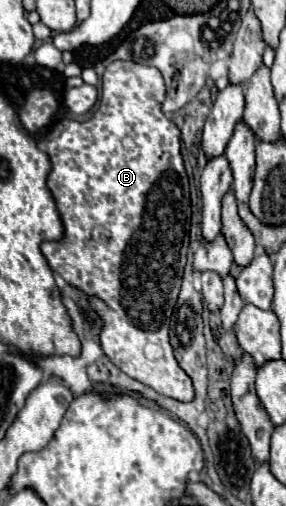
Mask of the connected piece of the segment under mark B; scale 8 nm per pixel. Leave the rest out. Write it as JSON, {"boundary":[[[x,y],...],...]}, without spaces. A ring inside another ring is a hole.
{"boundary":[[[114,61],[106,67],[102,77],[102,101],[94,117],[86,123],[64,118],[42,141],[38,141],[38,147],[46,151],[52,161],[48,187],[64,223],[64,239],[58,243],[44,243],[42,253],[50,269],[60,273],[68,285],[86,293],[90,299],[102,301],[90,305],[104,323],[100,345],[106,357],[122,369],[122,373],[166,397],[192,401],[192,381],[178,367],[168,341],[168,323],[186,265],[190,191],[180,153],[180,129],[160,111],[164,95],[166,85],[156,67],[134,61]],[[94,225],[104,225],[112,231],[112,239],[106,245],[96,245],[92,241],[90,231]]]}

